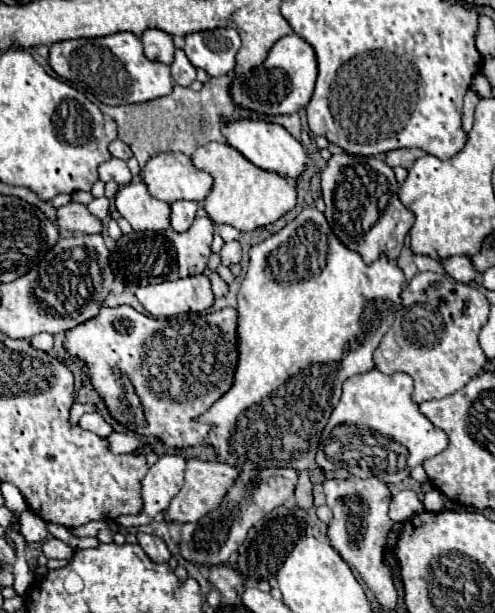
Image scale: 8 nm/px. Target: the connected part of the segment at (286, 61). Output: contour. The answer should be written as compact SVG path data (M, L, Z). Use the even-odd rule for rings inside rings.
M298 35L282 37L268 53L260 67L248 73L238 73L230 83L232 101L246 111L258 111L260 115L292 115L306 107L316 83L316 55L312 47Z

